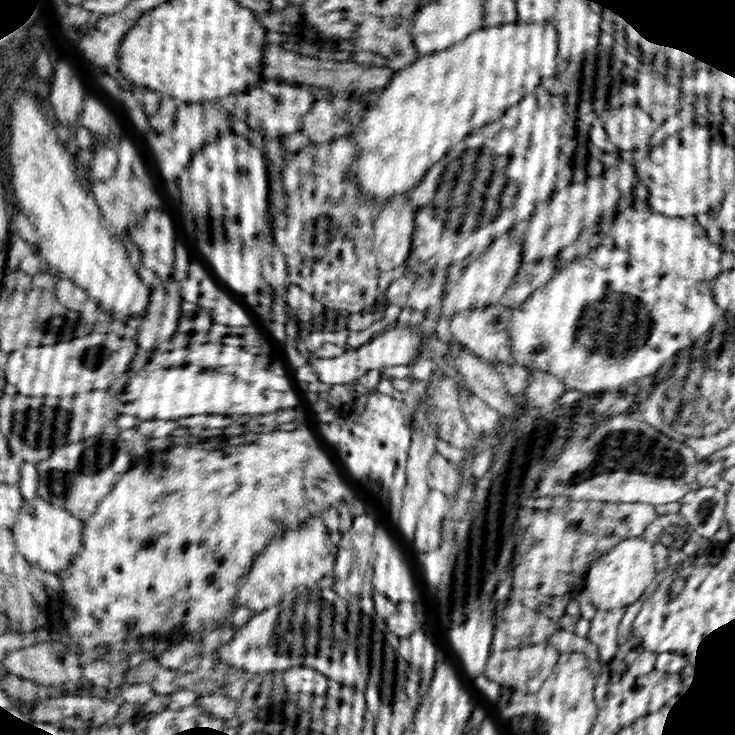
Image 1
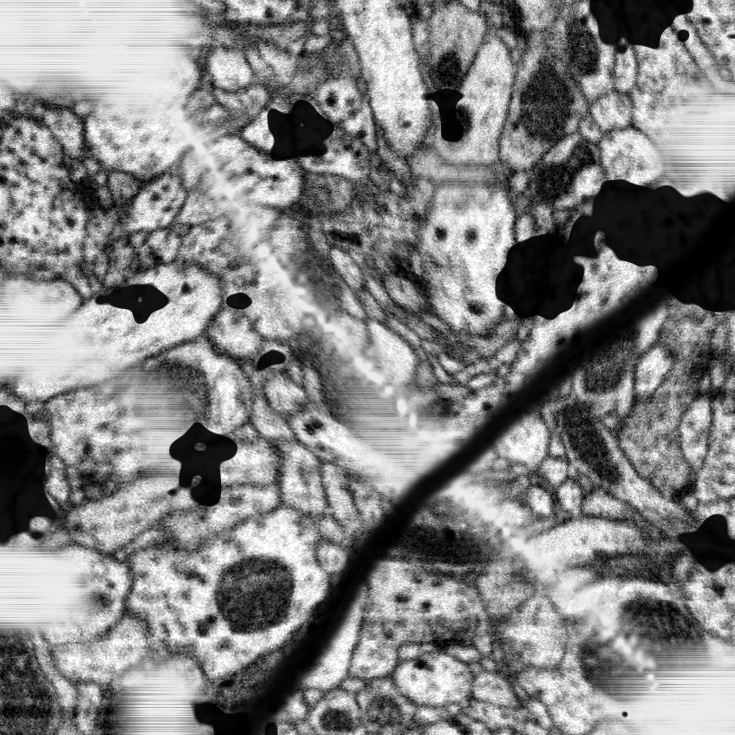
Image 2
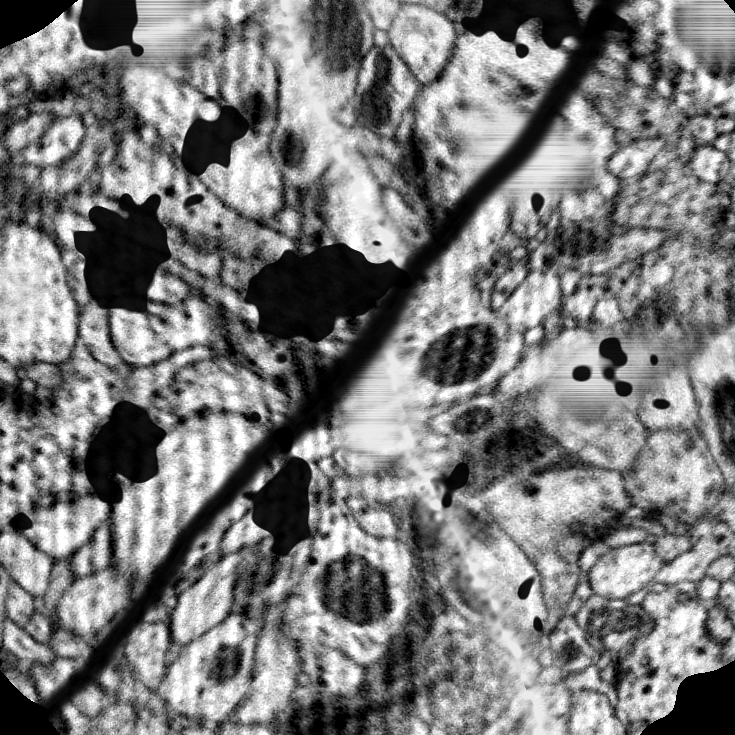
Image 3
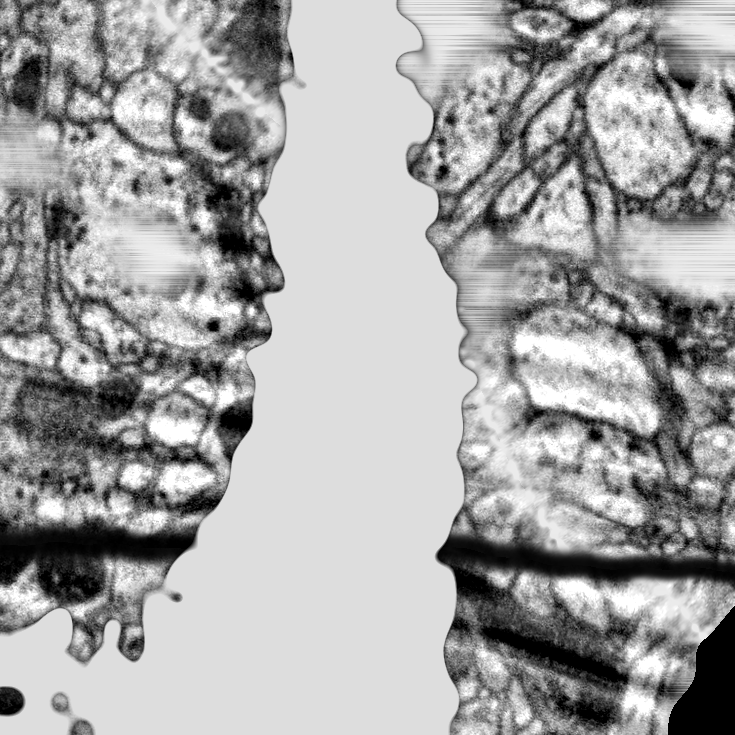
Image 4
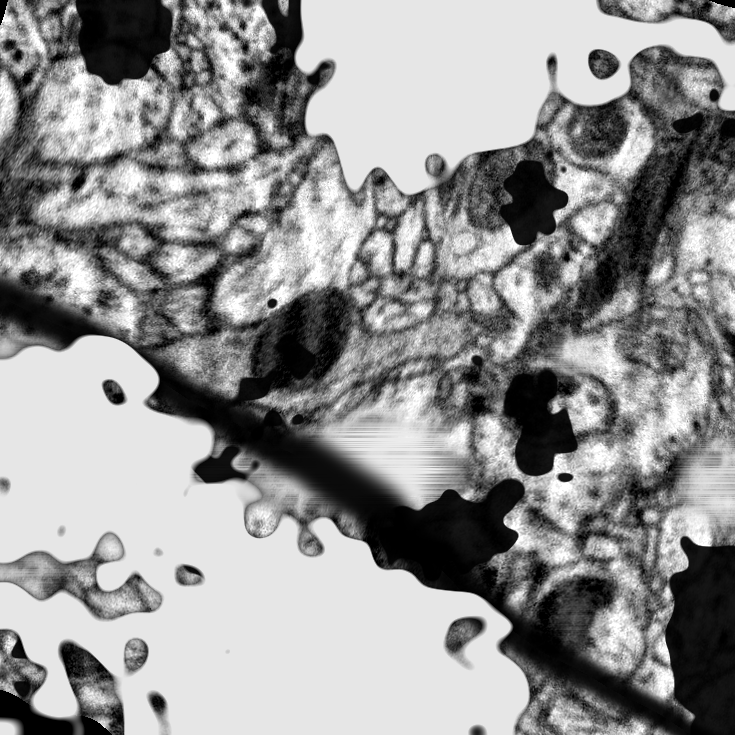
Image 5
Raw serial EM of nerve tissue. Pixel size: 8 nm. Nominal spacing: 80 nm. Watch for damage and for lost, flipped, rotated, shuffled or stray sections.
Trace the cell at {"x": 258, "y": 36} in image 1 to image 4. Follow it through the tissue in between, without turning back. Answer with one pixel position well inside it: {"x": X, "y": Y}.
{"x": 641, "y": 142}

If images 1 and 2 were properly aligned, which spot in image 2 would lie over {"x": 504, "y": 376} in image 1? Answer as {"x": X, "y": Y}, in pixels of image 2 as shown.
{"x": 337, "y": 536}

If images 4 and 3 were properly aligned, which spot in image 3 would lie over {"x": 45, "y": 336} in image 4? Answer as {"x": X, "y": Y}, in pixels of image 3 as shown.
{"x": 609, "y": 151}

